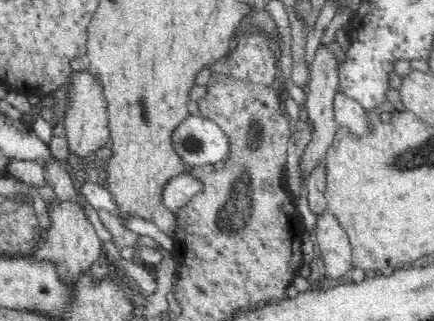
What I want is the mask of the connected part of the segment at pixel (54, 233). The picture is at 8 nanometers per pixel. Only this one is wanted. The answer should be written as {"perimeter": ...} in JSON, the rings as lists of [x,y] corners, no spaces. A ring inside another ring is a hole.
{"perimeter":[[[56,199],[54,204],[48,204],[47,208],[50,227],[44,229],[44,240],[29,255],[38,261],[52,261],[59,272],[61,282],[74,288],[74,284],[80,280],[80,276],[84,272],[90,271],[91,264],[100,257],[103,242],[78,201]]]}

